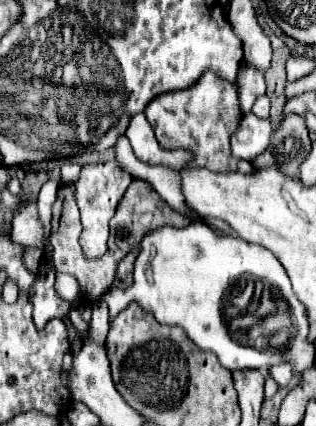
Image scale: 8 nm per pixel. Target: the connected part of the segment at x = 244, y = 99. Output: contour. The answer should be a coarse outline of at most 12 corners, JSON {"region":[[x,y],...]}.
{"region":[[242,60],[236,82],[242,112],[266,92],[264,74]]}

